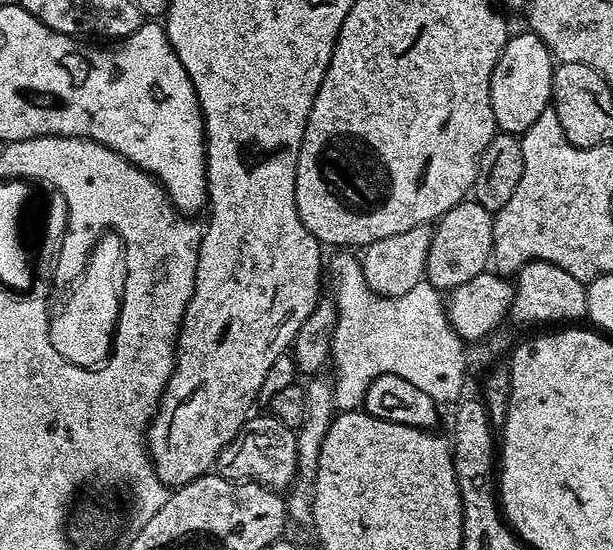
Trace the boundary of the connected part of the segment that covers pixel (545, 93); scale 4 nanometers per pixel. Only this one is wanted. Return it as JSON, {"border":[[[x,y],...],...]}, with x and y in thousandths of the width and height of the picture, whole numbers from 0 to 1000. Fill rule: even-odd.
{"border":[[[852,56],[852,64],[832,62],[808,118],[808,133],[801,133],[801,198],[808,205],[812,240],[845,249],[879,220],[879,205],[897,200],[905,120],[905,104],[892,80],[868,56]]]}

